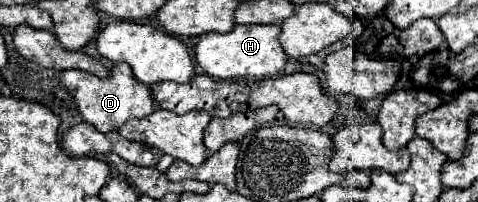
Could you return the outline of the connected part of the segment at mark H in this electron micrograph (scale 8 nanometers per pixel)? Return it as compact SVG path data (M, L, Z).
M237 24L231 32L219 34L209 32L199 38L195 46L195 58L199 66L213 78L237 80L237 78L273 78L277 76L287 62L285 50L279 42L281 28L275 24L267 26L241 26Z

